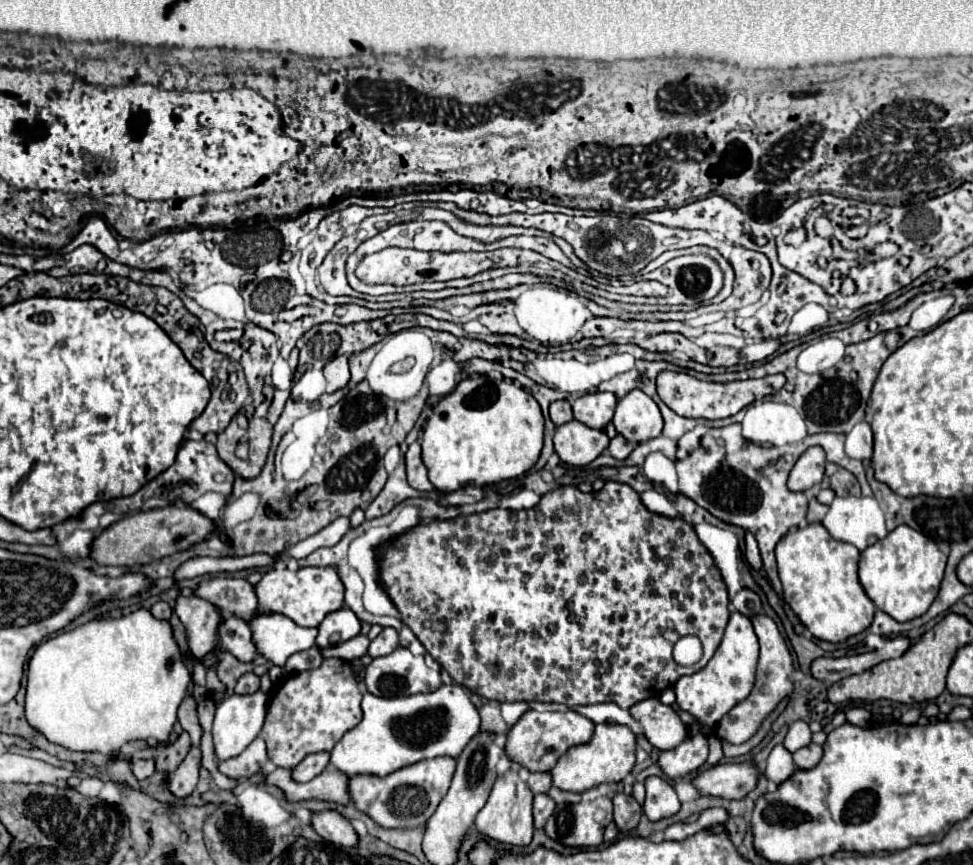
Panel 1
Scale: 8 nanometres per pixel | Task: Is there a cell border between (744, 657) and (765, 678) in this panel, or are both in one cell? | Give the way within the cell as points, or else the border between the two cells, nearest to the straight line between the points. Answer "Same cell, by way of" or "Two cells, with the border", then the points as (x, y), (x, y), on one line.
Two cells, with the border (725, 715), (730, 710), (733, 710), (734, 706), (748, 698), (755, 684), (755, 671), (759, 658), (759, 640), (754, 632), (751, 619)

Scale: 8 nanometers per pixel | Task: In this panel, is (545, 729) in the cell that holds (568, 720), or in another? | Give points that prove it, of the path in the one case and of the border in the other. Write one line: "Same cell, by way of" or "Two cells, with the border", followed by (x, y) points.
Same cell, by way of (556, 722)

